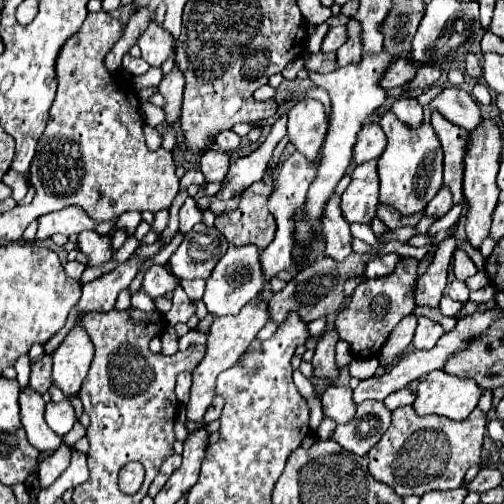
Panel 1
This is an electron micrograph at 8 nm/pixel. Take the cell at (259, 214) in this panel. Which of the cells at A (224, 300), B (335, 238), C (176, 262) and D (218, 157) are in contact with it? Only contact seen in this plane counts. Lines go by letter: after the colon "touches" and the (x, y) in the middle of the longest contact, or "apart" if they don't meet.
A: touches (244, 244)
B: apart
C: touches (222, 234)
D: apart

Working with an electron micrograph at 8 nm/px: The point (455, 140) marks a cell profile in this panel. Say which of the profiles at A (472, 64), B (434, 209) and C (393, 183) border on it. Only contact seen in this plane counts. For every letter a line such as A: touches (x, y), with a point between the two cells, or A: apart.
A: apart
B: touches (450, 191)
C: touches (441, 148)

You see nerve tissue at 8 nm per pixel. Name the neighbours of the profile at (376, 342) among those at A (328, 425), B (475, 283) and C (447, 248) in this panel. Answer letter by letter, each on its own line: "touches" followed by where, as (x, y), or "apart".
A: apart
B: apart
C: touches (414, 291)

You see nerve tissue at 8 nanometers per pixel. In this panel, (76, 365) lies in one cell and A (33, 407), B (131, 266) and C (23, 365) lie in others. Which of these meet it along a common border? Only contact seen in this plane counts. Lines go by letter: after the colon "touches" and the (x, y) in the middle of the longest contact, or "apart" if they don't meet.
A: apart
B: touches (65, 337)
C: apart

